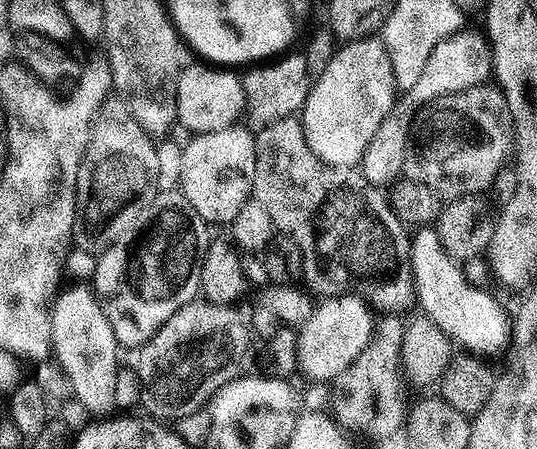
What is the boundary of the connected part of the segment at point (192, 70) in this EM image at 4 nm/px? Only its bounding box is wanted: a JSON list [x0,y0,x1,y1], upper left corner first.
[176,62,246,135]

